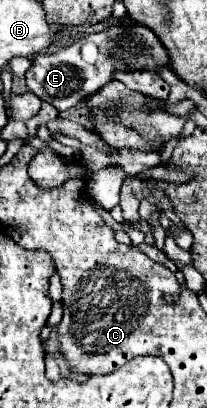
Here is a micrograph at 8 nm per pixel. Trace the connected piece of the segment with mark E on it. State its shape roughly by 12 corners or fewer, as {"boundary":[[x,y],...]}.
{"boundary":[[118,18],[26,72],[30,92],[68,110],[114,72],[170,66],[158,36]]}

